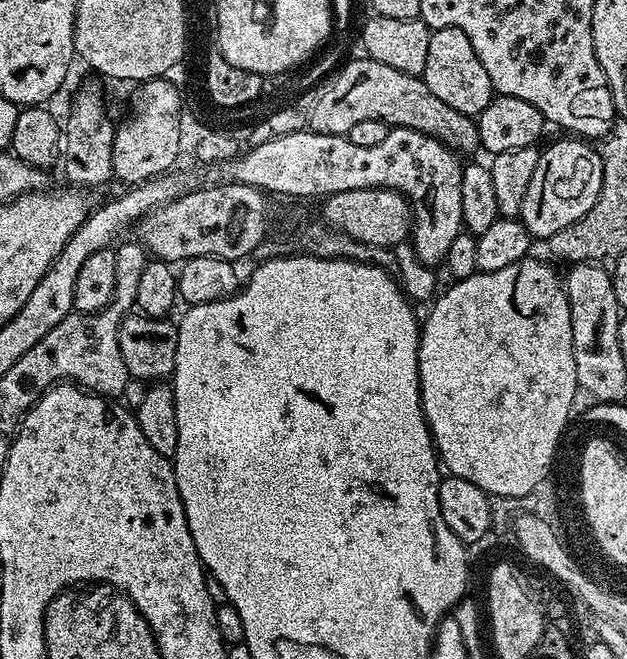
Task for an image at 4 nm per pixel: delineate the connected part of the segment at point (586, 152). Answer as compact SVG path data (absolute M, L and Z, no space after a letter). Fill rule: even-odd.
M564 139L568 140L556 140L541 151L538 166L534 166L534 178L526 186L526 198L522 198L518 219L529 237L536 239L537 236L541 242L583 219L603 192L601 153L583 139Z

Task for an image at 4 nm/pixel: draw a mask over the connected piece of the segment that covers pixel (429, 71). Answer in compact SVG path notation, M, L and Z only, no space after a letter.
M437 28L432 32L422 79L435 97L446 102L446 106L471 118L479 117L480 112L486 110L494 98L490 74L486 74L486 66L482 66L470 38L466 38L460 28Z

